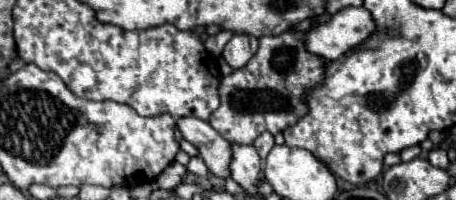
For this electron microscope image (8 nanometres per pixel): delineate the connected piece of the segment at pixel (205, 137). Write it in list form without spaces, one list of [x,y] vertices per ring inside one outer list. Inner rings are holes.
[[[178,118],[176,120],[182,136],[192,142],[204,164],[218,178],[228,178],[228,162],[232,162],[232,146],[226,138],[222,138],[206,120],[200,118]]]

